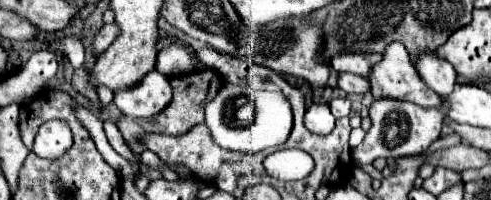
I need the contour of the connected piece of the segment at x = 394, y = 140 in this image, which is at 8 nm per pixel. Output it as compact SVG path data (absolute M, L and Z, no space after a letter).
M379 99L371 105L369 117L373 121L367 137L361 145L353 149L353 161L357 165L369 165L379 157L407 157L419 155L427 151L427 147L439 139L443 127L443 115L449 110L449 104L444 102L439 109L423 109L413 103L393 101L393 99Z

